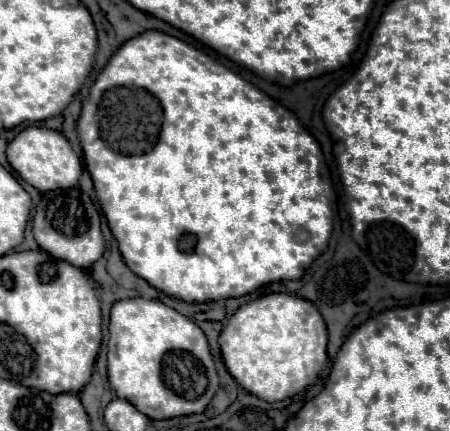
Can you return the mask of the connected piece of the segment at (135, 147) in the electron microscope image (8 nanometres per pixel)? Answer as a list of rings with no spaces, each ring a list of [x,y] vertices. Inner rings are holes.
[[[149,30],[145,34],[127,40],[115,52],[115,56],[111,56],[111,60],[107,62],[107,66],[91,86],[89,102],[95,106],[95,116],[93,118],[79,116],[77,122],[77,134],[83,146],[83,156],[87,150],[85,166],[93,178],[97,198],[101,202],[101,210],[119,244],[119,252],[125,264],[131,268],[133,274],[147,280],[153,288],[169,296],[175,296],[177,300],[195,302],[195,304],[223,300],[219,296],[227,296],[227,298],[245,296],[257,290],[259,286],[271,282],[299,280],[303,272],[327,249],[333,222],[337,216],[337,213],[331,212],[331,208],[337,209],[337,206],[332,206],[325,195],[325,184],[321,175],[323,155],[317,140],[299,124],[299,120],[287,108],[277,104],[265,92],[257,90],[253,84],[241,80],[227,66],[207,58],[201,50],[195,50],[193,46],[185,44],[175,36],[163,34],[159,30]],[[301,230],[307,232],[307,240],[297,240],[297,234]]]

